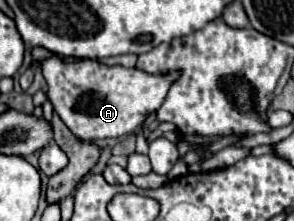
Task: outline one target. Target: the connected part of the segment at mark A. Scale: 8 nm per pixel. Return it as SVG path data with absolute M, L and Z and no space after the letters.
M57 55L43 59L41 71L49 85L47 95L53 103L53 109L59 113L71 133L79 135L81 141L97 141L105 137L133 133L145 123L147 115L157 113L171 85L181 77L181 71L147 73L137 67L109 67L91 59L79 59L69 63Z

